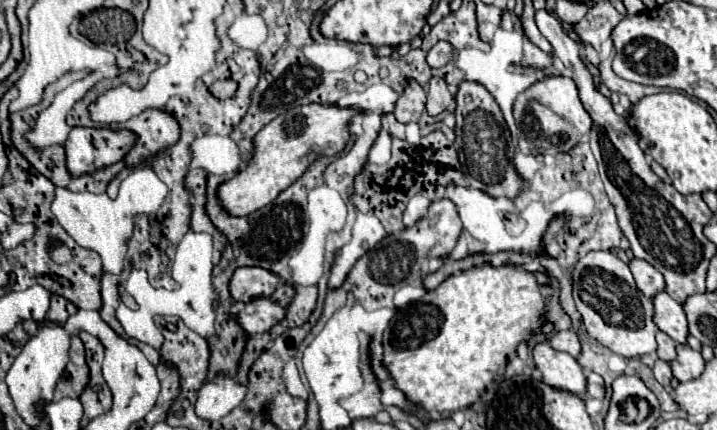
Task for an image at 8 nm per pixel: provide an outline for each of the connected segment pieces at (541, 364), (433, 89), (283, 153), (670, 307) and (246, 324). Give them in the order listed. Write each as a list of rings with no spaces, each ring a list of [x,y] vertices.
[[[544,342],[534,348],[534,362],[548,386],[570,392],[578,398],[586,398],[588,392],[584,370],[570,354],[552,350],[552,346]]]
[[[432,78],[430,86],[428,86],[428,102],[426,102],[426,112],[430,116],[438,116],[442,112],[446,112],[446,108],[450,106],[450,102],[454,102],[452,94],[448,92],[448,86],[442,78]]]
[[[306,104],[290,108],[270,124],[266,124],[254,138],[254,156],[244,172],[220,184],[218,194],[230,214],[252,214],[270,204],[276,194],[296,182],[318,156],[334,156],[342,152],[350,140],[348,124],[358,114],[356,108],[340,108],[334,104]]]
[[[660,292],[654,298],[654,310],[656,310],[654,314],[656,326],[662,332],[666,332],[674,342],[686,344],[688,320],[686,320],[682,306],[674,298],[670,298],[666,292]]]
[[[256,298],[238,312],[238,322],[248,334],[268,332],[272,326],[284,320],[286,308],[282,308],[272,298]]]

